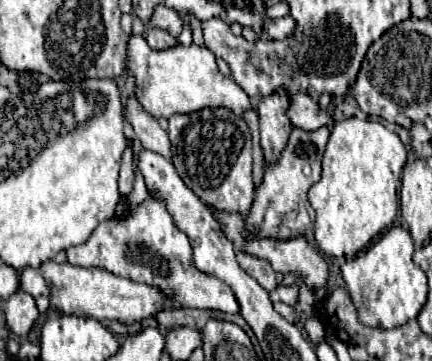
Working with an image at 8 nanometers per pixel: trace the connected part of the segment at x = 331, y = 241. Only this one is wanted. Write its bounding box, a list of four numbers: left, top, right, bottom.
[309,118,407,258]

